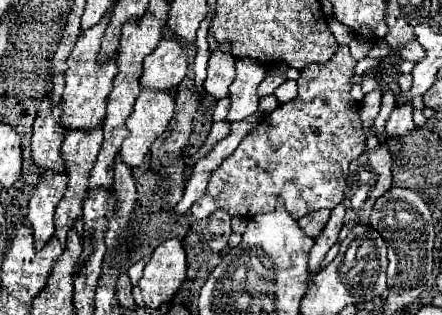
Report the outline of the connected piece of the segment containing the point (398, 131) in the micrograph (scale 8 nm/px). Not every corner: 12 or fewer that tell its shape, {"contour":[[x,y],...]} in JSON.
{"contour":[[411,103],[395,107],[387,127],[389,137],[403,137],[413,129]]}

